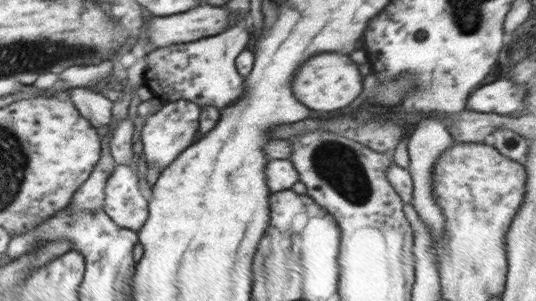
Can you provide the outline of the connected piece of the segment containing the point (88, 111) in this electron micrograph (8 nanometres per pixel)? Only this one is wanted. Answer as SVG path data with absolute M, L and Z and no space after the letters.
M81 87L68 90L70 99L75 103L76 109L84 115L96 129L100 126L109 126L112 119L112 100L93 89Z

